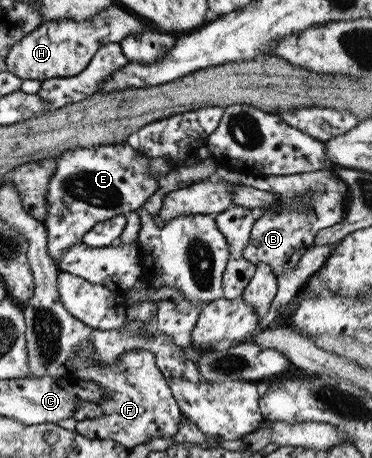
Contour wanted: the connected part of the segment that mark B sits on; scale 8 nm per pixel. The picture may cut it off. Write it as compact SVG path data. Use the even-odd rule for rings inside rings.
M218 166L216 178L222 178L229 182L234 179L252 184L256 188L271 190L279 194L281 206L279 210L266 212L259 217L250 232L250 241L243 249L242 258L252 263L266 263L276 273L276 276L284 273L286 269L294 269L298 260L313 247L313 241L317 231L325 227L332 227L346 219L350 204L350 191L347 183L342 181L333 169L311 171L294 175L267 175L256 177L252 175L240 175L237 171L230 171ZM311 193L311 208L300 211L299 197Z

